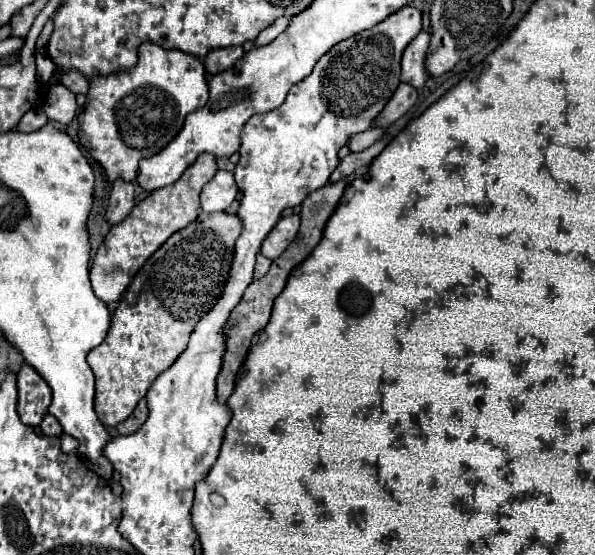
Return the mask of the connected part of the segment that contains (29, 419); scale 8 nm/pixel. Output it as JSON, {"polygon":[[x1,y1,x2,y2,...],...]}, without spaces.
{"polygon":[[24,363,18,371,18,415,22,423,38,427,48,413,50,401,52,389,48,383,36,373,34,367]]}

